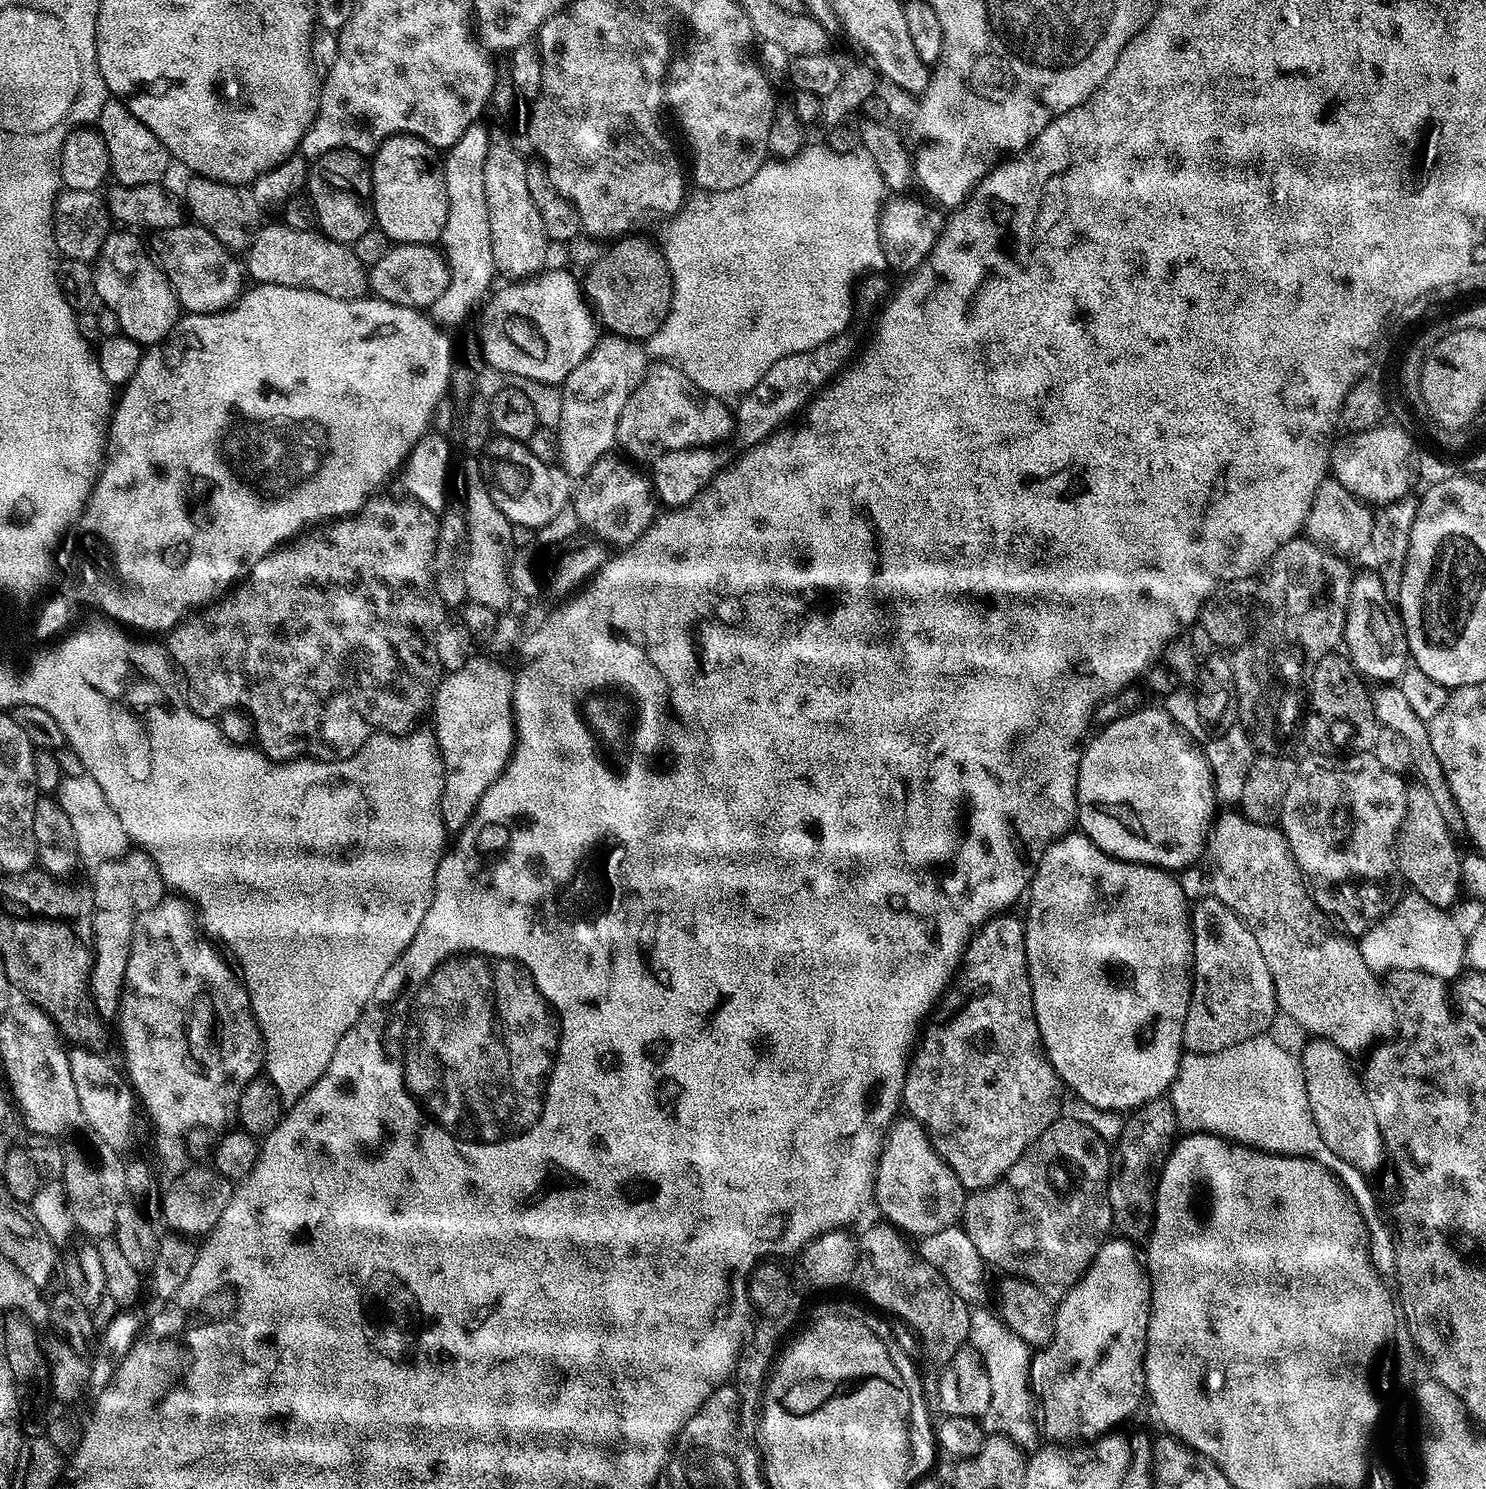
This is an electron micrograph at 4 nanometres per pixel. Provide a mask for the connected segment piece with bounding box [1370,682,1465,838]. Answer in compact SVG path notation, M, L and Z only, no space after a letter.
M1384 682L1379 686L1371 689L1372 709L1376 715L1377 721L1386 722L1386 727L1390 730L1398 730L1406 742L1410 742L1410 750L1414 754L1415 771L1420 771L1419 779L1424 787L1434 794L1434 802L1438 806L1438 811L1442 813L1442 818L1446 818L1448 828L1451 830L1453 837L1460 838L1465 835L1464 819L1458 810L1458 804L1454 802L1454 794L1450 794L1450 786L1445 781L1445 774L1438 758L1434 758L1434 746L1430 746L1430 734L1428 733L1427 723L1414 714L1414 709L1406 702L1405 695L1395 683Z

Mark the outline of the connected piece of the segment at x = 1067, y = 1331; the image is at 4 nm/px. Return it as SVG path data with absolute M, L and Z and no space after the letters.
M1123 1238L1104 1241L1091 1266L1059 1301L1055 1309L1054 1338L1047 1348L1033 1355L1031 1380L1038 1397L1045 1441L1061 1446L1069 1442L1091 1441L1115 1429L1112 1428L1115 1424L1130 1419L1140 1408L1140 1396L1142 1400L1146 1392L1144 1351L1148 1341L1148 1319L1152 1313L1152 1281L1136 1247L1133 1241Z

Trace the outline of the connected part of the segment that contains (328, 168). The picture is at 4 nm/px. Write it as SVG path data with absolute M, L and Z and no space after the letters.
M343 148L319 156L308 173L306 192L312 195L310 203L319 231L331 240L351 246L374 227L372 174L361 153Z

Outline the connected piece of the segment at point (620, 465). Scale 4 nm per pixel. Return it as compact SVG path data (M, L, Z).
M609 454L598 459L589 472L579 481L573 493L572 507L579 523L586 529L592 530L603 543L614 544L616 548L632 547L638 538L652 524L656 517L656 498L651 481L642 476L629 461L622 461Z

